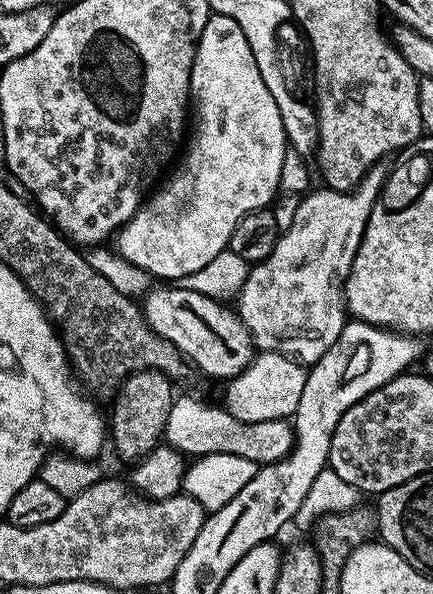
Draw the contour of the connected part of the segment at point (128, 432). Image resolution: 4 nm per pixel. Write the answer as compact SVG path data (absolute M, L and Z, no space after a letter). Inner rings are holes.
M149 368L130 374L124 379L110 404L110 444L111 447L112 444L116 447L116 452L122 459L128 460L127 462L140 460L161 443L172 409L172 388L173 381L166 374Z

